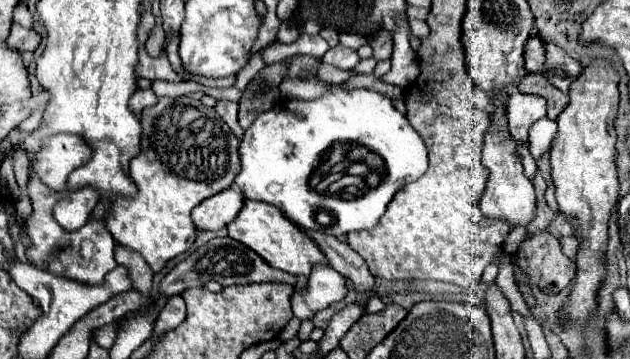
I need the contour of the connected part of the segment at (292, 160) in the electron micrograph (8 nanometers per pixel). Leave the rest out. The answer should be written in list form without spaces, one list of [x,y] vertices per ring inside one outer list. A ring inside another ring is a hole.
[[[346,83],[330,85],[318,99],[288,99],[276,103],[270,111],[260,113],[244,133],[240,159],[242,171],[234,181],[246,199],[272,203],[298,225],[320,229],[328,235],[372,229],[384,215],[394,193],[402,189],[408,179],[414,181],[428,169],[426,145],[406,121],[406,115],[402,115],[386,95],[372,89],[350,89]],[[320,209],[326,209],[332,215],[330,227],[320,227],[316,223],[316,211]]]

